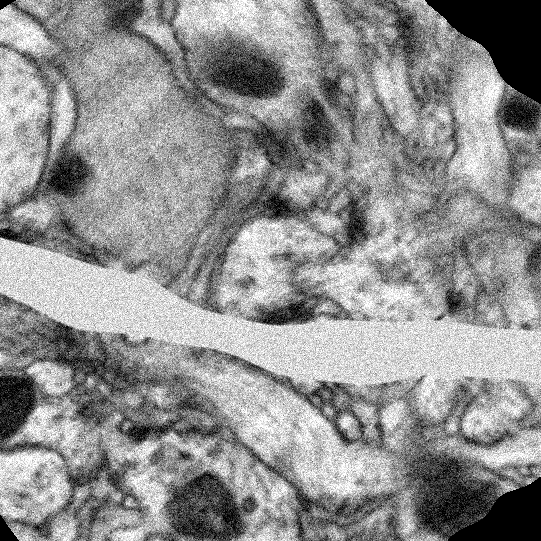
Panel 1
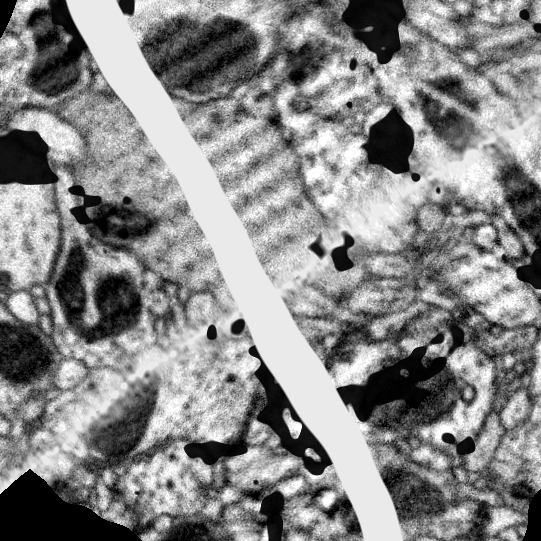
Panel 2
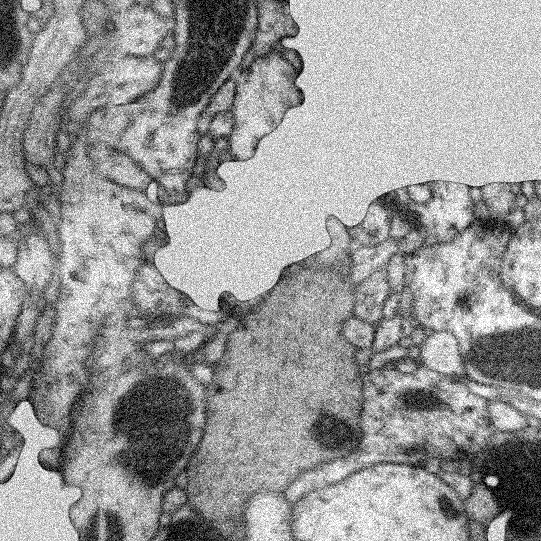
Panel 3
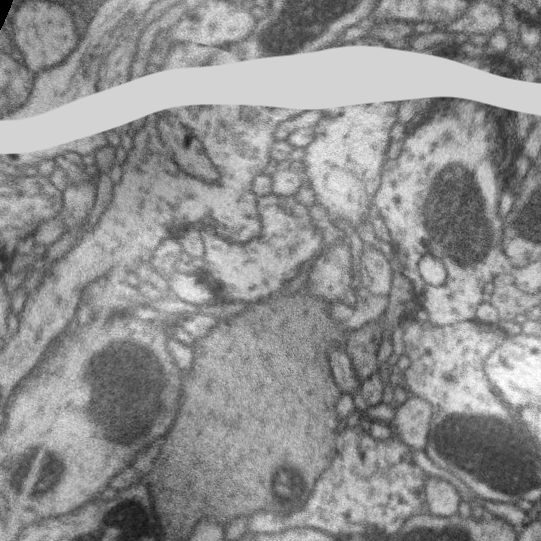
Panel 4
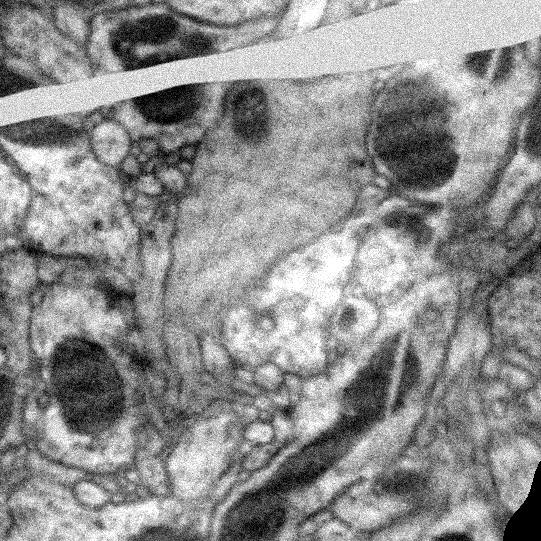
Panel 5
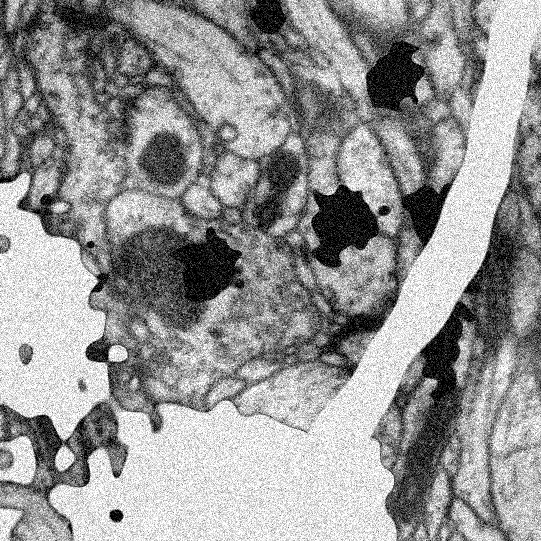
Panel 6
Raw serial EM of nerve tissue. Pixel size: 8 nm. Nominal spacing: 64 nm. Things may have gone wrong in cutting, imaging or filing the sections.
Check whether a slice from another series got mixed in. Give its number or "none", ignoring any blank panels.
6

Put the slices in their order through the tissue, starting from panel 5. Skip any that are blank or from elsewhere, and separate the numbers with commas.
5, 2, 3, 4, 1

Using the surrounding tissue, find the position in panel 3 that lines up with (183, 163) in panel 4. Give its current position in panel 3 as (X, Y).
(119, 181)

